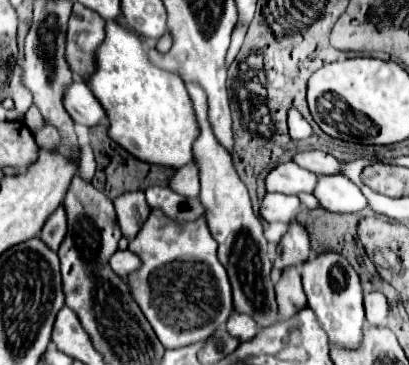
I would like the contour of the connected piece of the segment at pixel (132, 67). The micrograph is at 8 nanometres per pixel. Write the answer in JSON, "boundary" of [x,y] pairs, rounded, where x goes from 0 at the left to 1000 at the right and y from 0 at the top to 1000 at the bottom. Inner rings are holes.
{"boundary":[[[281,55],[262,60],[262,99],[237,132],[237,197],[218,219],[218,241],[232,268],[257,290],[267,323],[267,378],[306,405],[345,444],[364,444],[403,460],[443,460],[472,444],[472,378],[482,378],[482,323],[472,318],[472,279],[457,258],[447,219],[433,203],[413,203],[359,164],[359,137],[345,110],[315,82],[315,71]]]}

